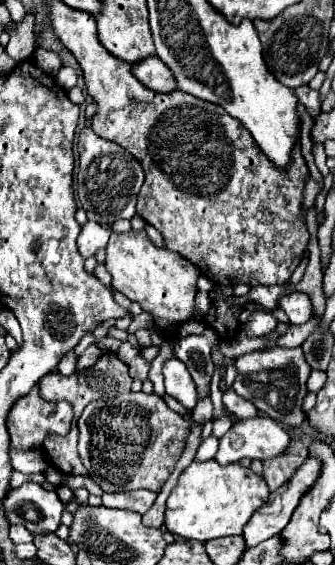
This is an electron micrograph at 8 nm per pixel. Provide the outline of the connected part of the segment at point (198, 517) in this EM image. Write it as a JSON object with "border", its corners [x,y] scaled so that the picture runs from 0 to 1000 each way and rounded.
{"border":[[[579,814],[543,835],[531,860],[513,867],[501,881],[490,931],[513,945],[597,956],[597,959],[722,945],[728,927],[782,892],[794,892],[800,878],[806,878],[806,867],[794,850],[764,835],[752,835],[746,828],[716,825],[710,818],[663,825],[663,821],[645,821],[639,814],[621,814],[621,818]]]}

